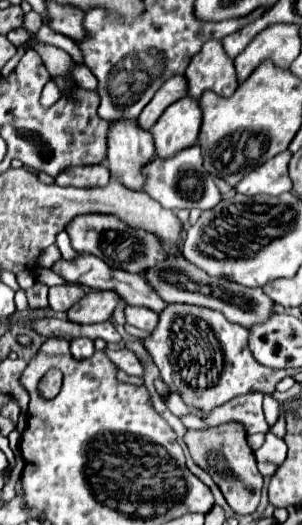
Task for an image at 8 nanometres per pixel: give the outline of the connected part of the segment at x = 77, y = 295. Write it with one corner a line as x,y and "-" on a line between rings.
64,283
58,287
50,287
48,303
50,303
50,309
54,309
54,311
68,311
84,295
86,295
84,287
74,285
74,283

